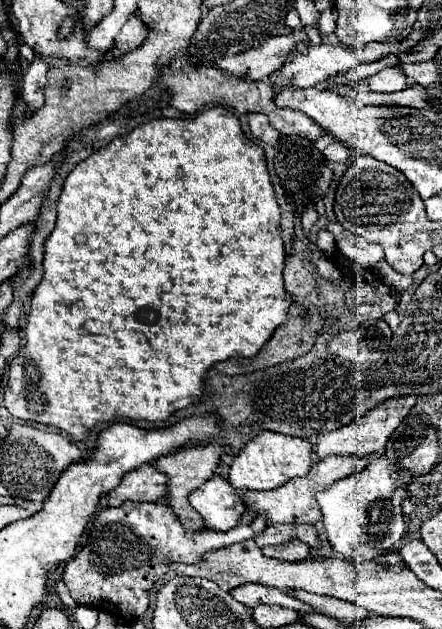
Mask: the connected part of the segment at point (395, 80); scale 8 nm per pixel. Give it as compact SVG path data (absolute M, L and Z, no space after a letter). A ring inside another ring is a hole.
M392 66L392 68L382 70L380 74L368 78L366 84L368 84L370 90L374 90L374 92L400 92L400 90L410 88L408 76L406 76L406 74L402 72L402 68L398 68L398 66Z

